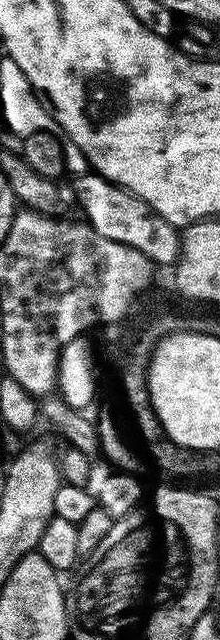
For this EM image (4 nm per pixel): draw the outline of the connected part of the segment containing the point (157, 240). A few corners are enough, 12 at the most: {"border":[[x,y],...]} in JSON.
{"border":[[89,171],[74,195],[98,235],[175,266],[180,233],[138,195]]}

